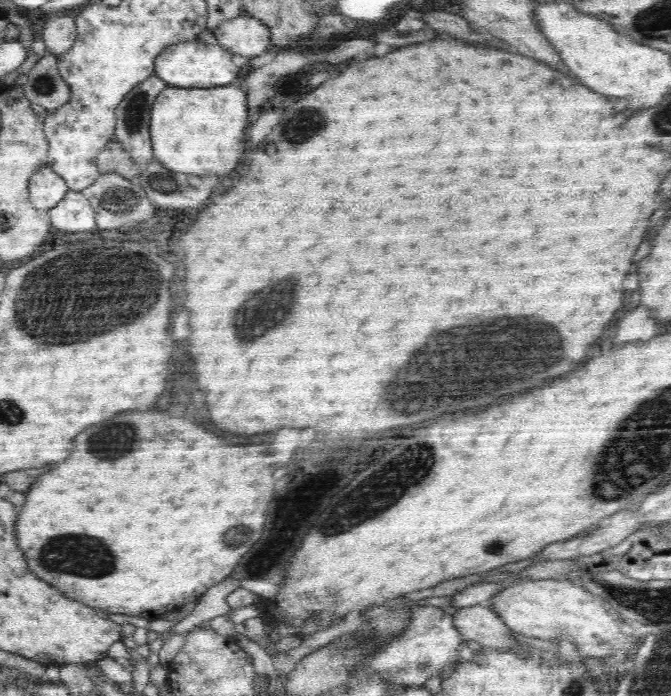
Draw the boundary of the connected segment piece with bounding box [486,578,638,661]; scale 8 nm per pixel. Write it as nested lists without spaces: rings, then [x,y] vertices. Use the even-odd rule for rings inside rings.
[[[568,578],[516,582],[506,588],[502,588],[500,592],[496,592],[486,604],[496,614],[500,615],[501,620],[509,626],[513,633],[557,643],[570,641],[576,646],[576,655],[582,659],[587,657],[605,660],[605,657],[607,657],[608,661],[614,658],[618,652],[628,653],[632,657],[637,649],[638,638],[636,636],[626,636],[621,632],[623,620],[612,617],[608,606],[604,604],[602,599]]]

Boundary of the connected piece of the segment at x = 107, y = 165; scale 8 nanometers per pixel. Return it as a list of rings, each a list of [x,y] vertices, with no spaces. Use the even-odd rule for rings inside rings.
[[[114,140],[100,152],[96,163],[100,174],[120,174],[124,178],[131,179],[142,172],[130,154]]]

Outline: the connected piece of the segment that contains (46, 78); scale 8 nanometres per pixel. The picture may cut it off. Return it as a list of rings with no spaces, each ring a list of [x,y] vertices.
[[[46,50],[44,56],[27,74],[28,81],[23,84],[23,91],[28,100],[50,112],[62,107],[71,98],[70,87],[60,76],[58,67],[56,56]]]

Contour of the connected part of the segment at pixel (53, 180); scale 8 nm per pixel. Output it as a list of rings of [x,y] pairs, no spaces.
[[[48,164],[32,174],[28,186],[30,202],[36,209],[44,212],[55,208],[69,191],[64,178],[53,172]]]

